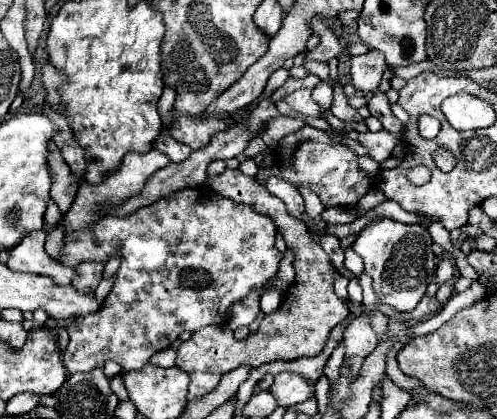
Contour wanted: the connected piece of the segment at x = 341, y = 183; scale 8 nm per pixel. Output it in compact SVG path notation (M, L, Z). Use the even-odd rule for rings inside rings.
M306 139L306 141L296 145L292 165L288 165L288 161L278 159L274 163L274 167L260 169L258 175L256 175L256 181L262 183L264 177L272 175L272 173L286 179L286 181L290 181L296 187L302 187L302 185L310 187L326 207L352 209L352 207L358 205L358 201L372 187L372 177L358 165L358 155L348 145L342 145L342 143L328 145L328 143L320 143L316 139Z

